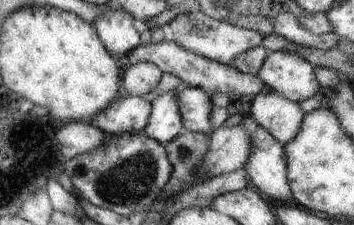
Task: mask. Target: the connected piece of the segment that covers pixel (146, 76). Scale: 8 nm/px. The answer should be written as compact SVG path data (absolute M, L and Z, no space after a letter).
M139 62L133 65L124 63L121 73L121 84L128 93L134 96L143 96L155 89L161 82L162 71L151 62Z

